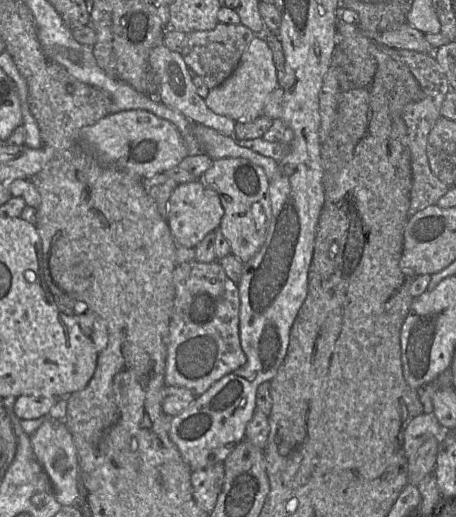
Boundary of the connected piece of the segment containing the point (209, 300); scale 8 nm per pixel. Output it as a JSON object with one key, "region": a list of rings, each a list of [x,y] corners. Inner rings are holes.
{"region":[[[193,260],[177,265],[173,281],[175,298],[169,323],[164,382],[165,386],[184,387],[195,396],[199,396],[222,377],[246,363],[246,355],[242,350],[239,336],[238,284],[226,275],[218,260],[209,263]]]}

